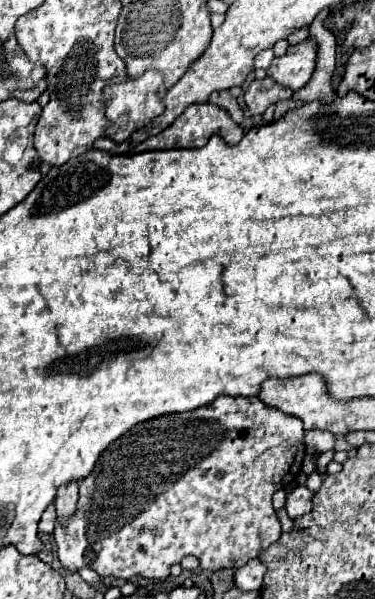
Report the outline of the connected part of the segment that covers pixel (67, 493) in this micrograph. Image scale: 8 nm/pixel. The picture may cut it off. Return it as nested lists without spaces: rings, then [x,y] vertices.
[[[77,484],[61,486],[59,494],[55,498],[55,510],[57,510],[57,522],[69,522],[69,518],[75,514],[77,506]]]

